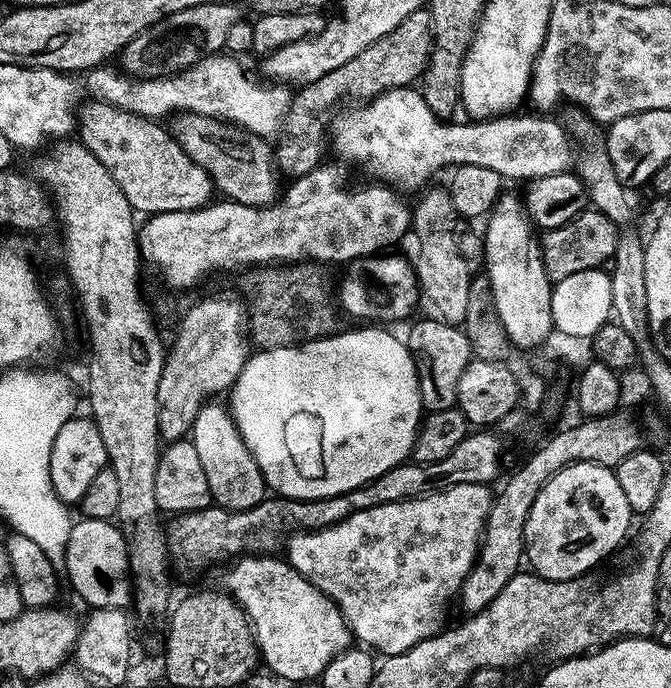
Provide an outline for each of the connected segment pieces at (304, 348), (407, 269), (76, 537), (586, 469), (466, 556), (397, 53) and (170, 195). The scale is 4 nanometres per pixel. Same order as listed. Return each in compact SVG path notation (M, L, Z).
M356 326L353 332L337 331L335 334L323 336L320 340L310 340L307 344L297 344L290 348L266 348L251 353L242 366L242 374L233 382L230 389L232 404L230 411L238 426L238 434L242 434L242 442L250 450L254 462L262 472L262 478L269 489L272 488L277 497L286 500L317 500L331 496L344 496L350 490L358 490L366 486L374 478L386 474L386 470L394 470L394 466L405 463L411 457L412 447L422 423L426 409L422 402L422 394L418 386L416 363L407 343L396 336L391 336L384 326Z
M377 254L374 256L364 256L360 260L353 260L351 263L347 265L343 269L344 277L340 280L340 296L338 292L338 304L339 307L342 309L344 307L344 312L348 316L353 316L356 319L356 322L388 322L384 320L404 320L407 318L408 315L411 314L413 311L414 313L417 311L419 302L420 302L420 284L416 280L416 270L411 259L408 260L404 256L388 256L392 254Z
M77 519L70 530L70 542L66 542L64 568L73 590L88 606L115 605L120 584L127 585L130 580L128 547L124 544L120 529L106 520Z
M578 462L558 470L542 486L538 498L534 498L534 506L530 506L524 531L524 555L531 571L543 580L573 580L591 573L595 564L600 564L620 543L632 524L634 513L630 502L622 495L622 486L618 486L618 478L613 469L598 466L594 462Z
M459 484L450 486L441 492L431 492L425 496L415 496L413 500L399 500L390 502L382 506L374 506L370 510L354 512L345 520L339 520L336 524L329 525L328 528L317 528L315 530L300 530L295 534L289 535L286 540L286 559L298 574L302 574L318 590L322 590L338 606L338 610L344 616L344 621L348 623L349 633L356 636L361 645L375 650L381 657L402 654L406 650L413 648L418 642L426 638L435 636L441 631L445 623L444 611L448 608L448 603L455 601L460 594L460 587L464 584L464 579L470 574L472 564L476 560L476 553L480 551L480 538L484 530L484 520L490 514L492 505L493 489L487 484Z
M423 7L410 14L410 18L402 21L397 28L390 30L390 34L378 38L374 46L366 46L362 54L350 58L346 66L338 66L338 70L330 70L330 74L312 84L303 85L292 97L288 113L284 116L283 129L275 141L277 144L274 144L277 169L288 178L310 174L310 170L314 170L325 159L326 133L330 128L328 111L343 100L367 102L375 96L381 96L386 90L415 85L424 75L432 46L431 14L427 7Z
M92 98L89 101L78 112L79 143L90 149L94 158L110 170L122 194L126 194L126 202L130 202L133 213L194 210L213 199L214 185L210 174L206 174L206 170L186 154L186 150L182 150L175 135L160 125L163 123L136 116L113 104L105 104L103 100Z

